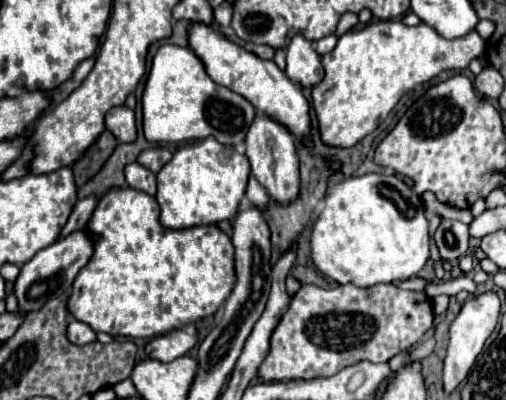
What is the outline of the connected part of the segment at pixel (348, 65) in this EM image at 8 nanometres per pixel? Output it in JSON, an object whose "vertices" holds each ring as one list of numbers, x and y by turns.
{"vertices":[[371,21,365,27,351,29,339,37,337,47,323,55,325,79,313,87,313,107,317,111,321,139,335,147,353,147,365,135,377,129,399,99,417,87,431,81,443,71,461,71,471,59,485,51,485,41,479,33,469,33,461,39,443,39,425,23,407,27,401,21]]}

